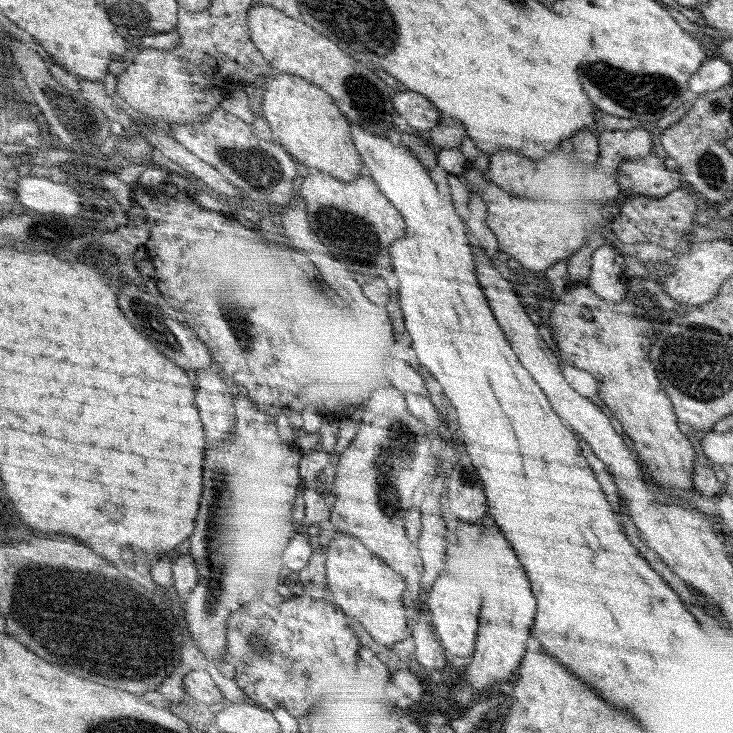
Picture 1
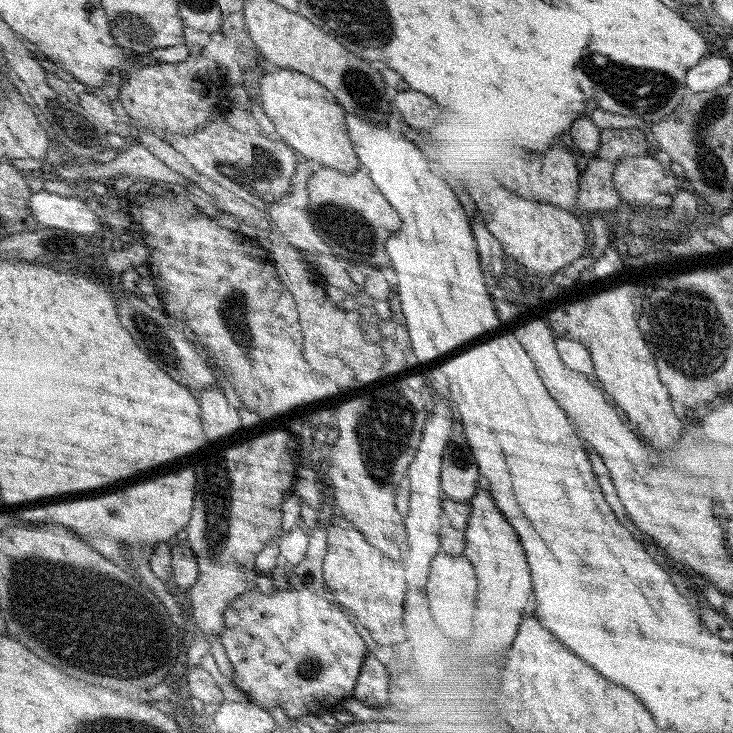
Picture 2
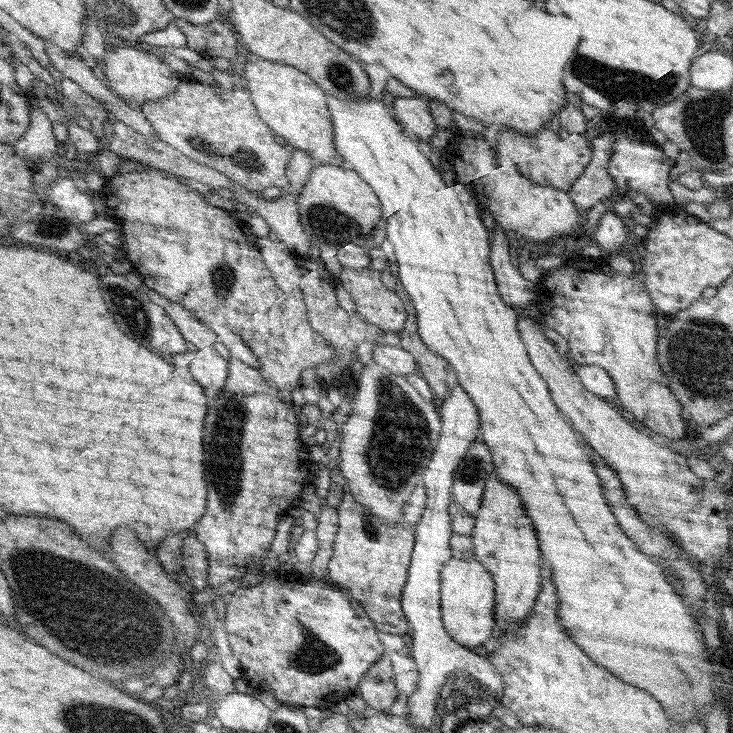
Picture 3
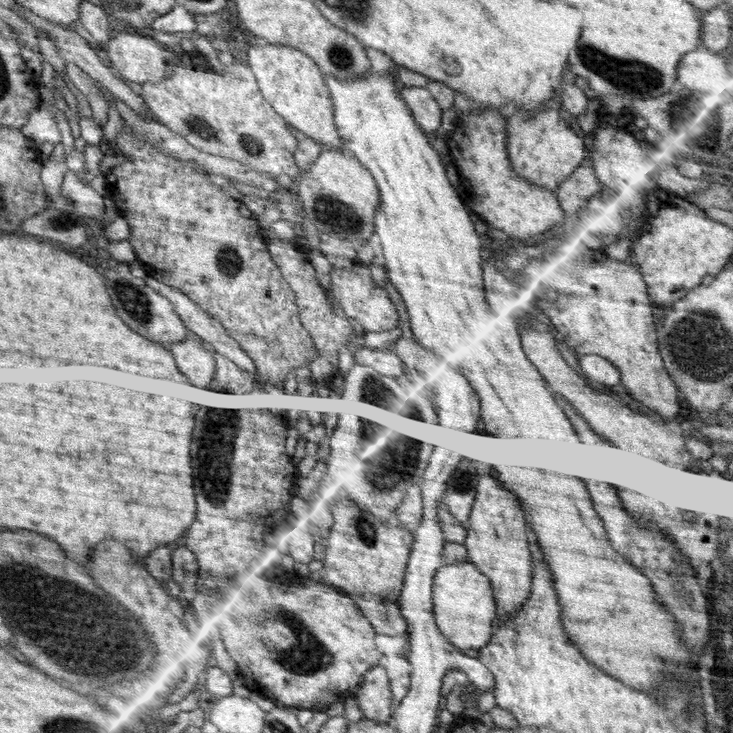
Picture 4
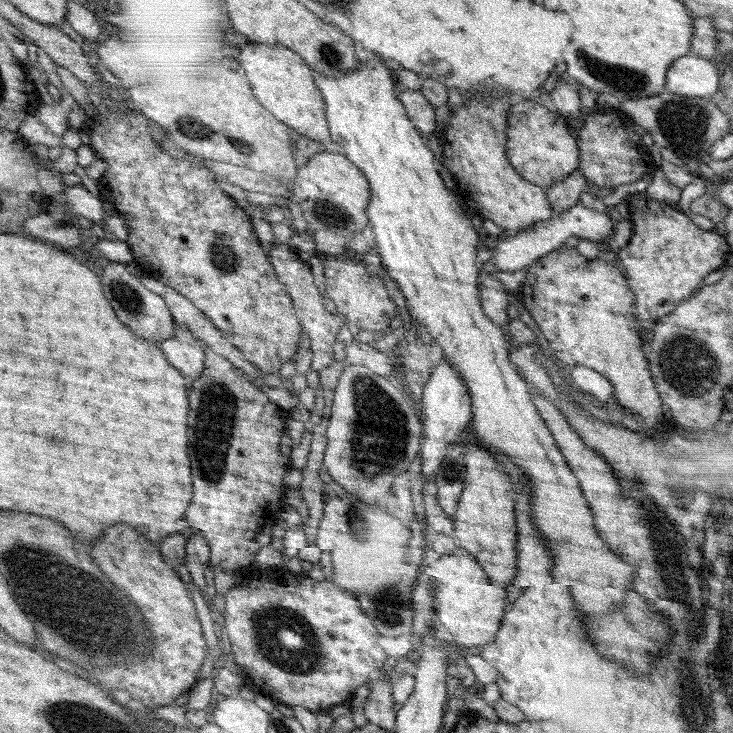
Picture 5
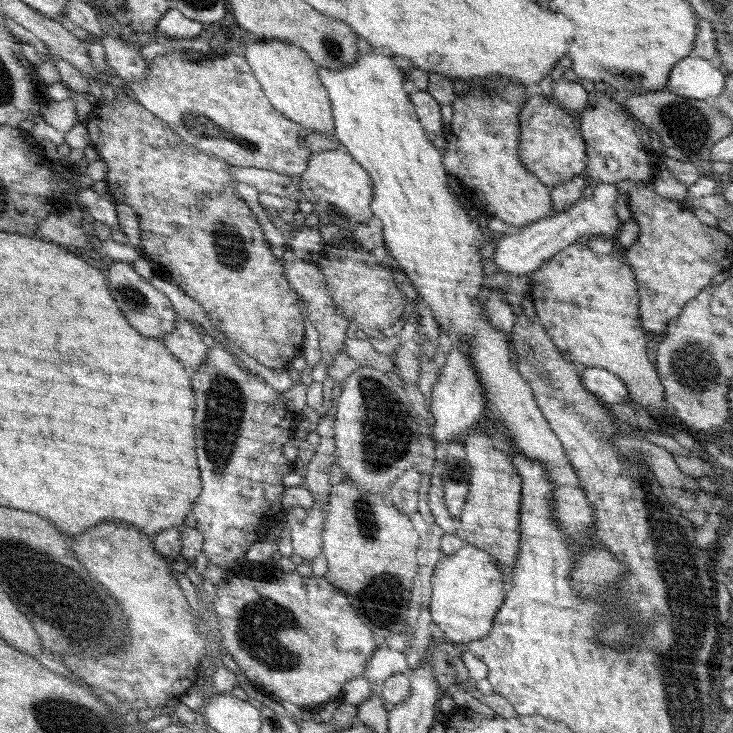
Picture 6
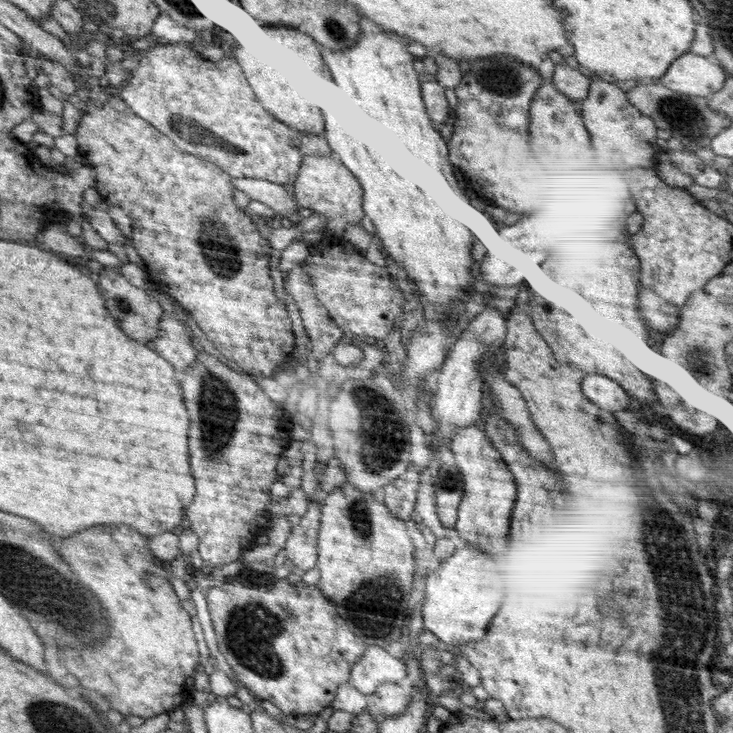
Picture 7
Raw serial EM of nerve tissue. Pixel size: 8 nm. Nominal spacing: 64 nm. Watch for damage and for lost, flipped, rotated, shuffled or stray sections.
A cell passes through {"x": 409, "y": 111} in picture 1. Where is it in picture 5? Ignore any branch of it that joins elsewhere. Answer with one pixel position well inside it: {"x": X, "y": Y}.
{"x": 422, "y": 113}

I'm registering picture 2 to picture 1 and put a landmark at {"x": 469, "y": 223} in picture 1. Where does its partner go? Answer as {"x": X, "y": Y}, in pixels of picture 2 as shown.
{"x": 471, "y": 228}

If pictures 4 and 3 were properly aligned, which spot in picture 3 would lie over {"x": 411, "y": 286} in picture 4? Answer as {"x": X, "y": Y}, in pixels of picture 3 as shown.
{"x": 421, "y": 281}

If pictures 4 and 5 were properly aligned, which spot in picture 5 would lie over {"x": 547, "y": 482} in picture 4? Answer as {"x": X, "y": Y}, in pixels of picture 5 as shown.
{"x": 539, "y": 471}

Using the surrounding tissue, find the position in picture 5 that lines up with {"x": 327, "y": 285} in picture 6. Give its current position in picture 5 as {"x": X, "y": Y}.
{"x": 320, "y": 284}

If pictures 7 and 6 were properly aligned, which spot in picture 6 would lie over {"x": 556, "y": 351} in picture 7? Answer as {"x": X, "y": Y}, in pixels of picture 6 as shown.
{"x": 561, "y": 344}

